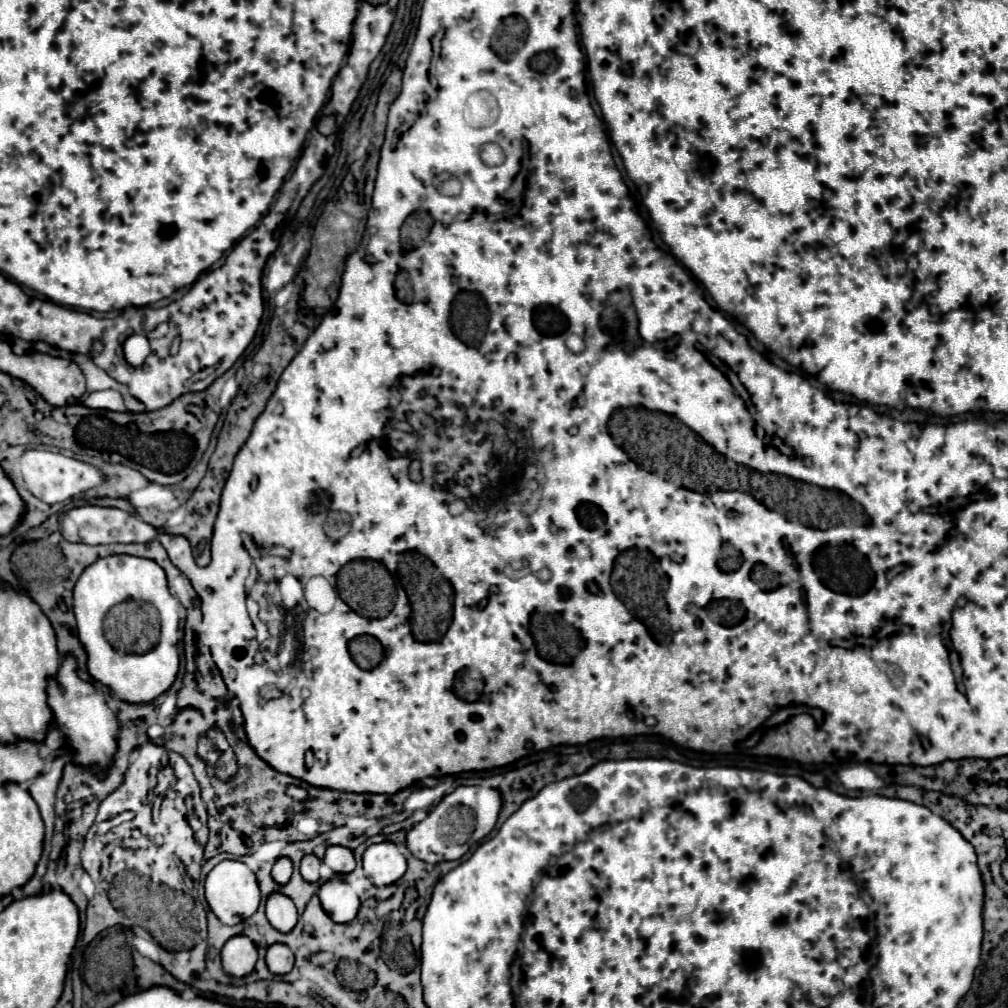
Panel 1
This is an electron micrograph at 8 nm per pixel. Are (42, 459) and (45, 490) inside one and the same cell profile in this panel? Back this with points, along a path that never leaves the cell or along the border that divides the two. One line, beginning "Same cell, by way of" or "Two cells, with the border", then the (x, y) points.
Same cell, by way of (47, 476)

